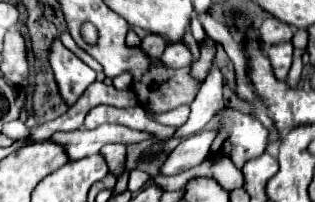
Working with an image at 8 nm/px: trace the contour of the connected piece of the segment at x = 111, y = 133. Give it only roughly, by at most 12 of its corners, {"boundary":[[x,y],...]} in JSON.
{"boundary":[[124,125],[54,133],[70,159],[98,153],[108,143],[134,145],[150,133]]}

